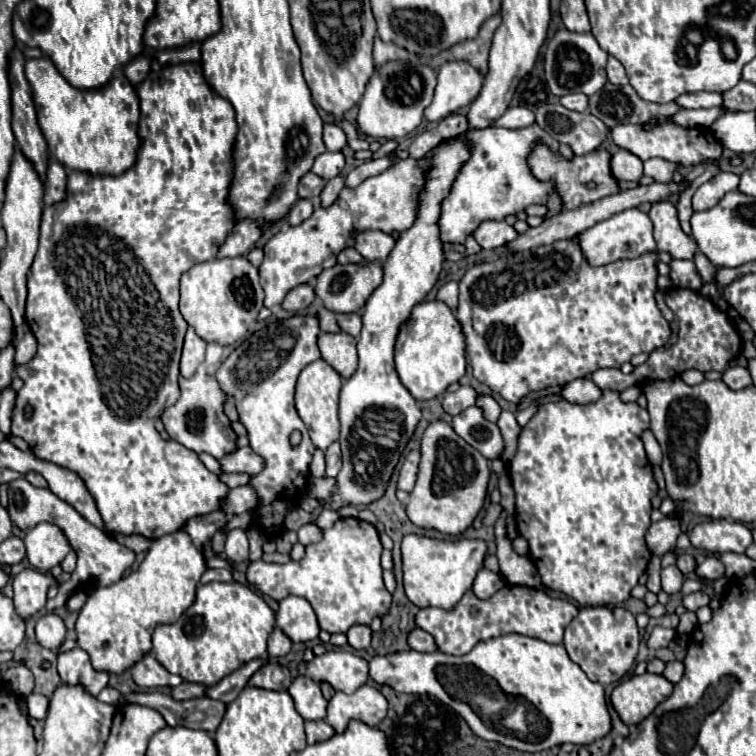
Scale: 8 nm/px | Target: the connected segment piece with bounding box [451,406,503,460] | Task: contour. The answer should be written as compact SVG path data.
M469 406L461 414L453 416L453 430L485 458L497 460L503 454L503 438L495 422L483 416L479 406Z

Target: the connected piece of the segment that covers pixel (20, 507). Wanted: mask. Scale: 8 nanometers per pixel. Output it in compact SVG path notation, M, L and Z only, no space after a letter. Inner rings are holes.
M25 478L9 482L9 506L7 506L7 512L11 516L13 526L17 526L19 530L31 530L41 522L51 522L51 524L59 526L63 530L69 546L77 554L77 568L71 572L69 582L65 582L61 588L58 588L55 598L48 599L46 603L46 609L49 612L64 606L69 598L69 592L75 590L81 582L87 582L89 578L93 578L97 582L97 586L109 586L109 584L117 582L123 576L123 572L135 560L135 554L129 548L121 546L111 536L101 532L97 526L89 524L73 506L69 506L67 502L57 498L49 488L35 488Z

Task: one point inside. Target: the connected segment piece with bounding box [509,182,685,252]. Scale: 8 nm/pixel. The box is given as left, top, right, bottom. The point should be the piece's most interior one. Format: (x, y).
(566, 224)

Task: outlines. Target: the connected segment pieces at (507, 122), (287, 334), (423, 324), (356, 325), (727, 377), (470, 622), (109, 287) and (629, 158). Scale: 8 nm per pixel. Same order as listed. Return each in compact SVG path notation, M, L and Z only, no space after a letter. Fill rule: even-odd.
M525 105L509 107L503 116L491 122L493 126L501 126L501 128L525 128L533 123L535 123L535 115Z
M293 316L289 320L273 322L241 342L215 372L221 390L235 400L239 422L247 430L249 446L265 460L263 470L251 476L249 486L255 494L259 494L259 502L255 506L255 526L267 540L275 540L285 530L285 516L299 506L311 474L309 464L317 450L293 402L299 372L313 360L321 358L317 336L319 322L313 316ZM295 430L303 436L299 446L291 446L291 434Z
M439 300L421 302L403 324L395 344L395 368L415 400L431 400L465 374L465 338L451 308Z
M335 314L335 318L343 332L347 332L355 338L359 336L359 332L361 332L361 316L359 314Z
M731 366L723 372L723 378L721 378L731 390L743 390L747 386L751 386L751 374L747 368L741 368L741 366Z
M509 584L509 586L503 586L491 598L493 600L479 600L471 590L467 590L467 594L463 594L463 598L451 610L439 610L429 606L419 610L415 622L419 628L423 628L435 638L439 652L461 656L461 654L467 654L477 642L503 636L509 632L539 638L549 644L561 644L567 624L579 612L579 608L569 600L551 598L543 590L527 588L527 586Z
M183 62L175 66L165 66L157 72L151 72L139 86L135 86L135 92L139 96L139 128L137 134L141 138L141 146L137 150L135 164L119 174L119 176L101 176L91 172L69 172L67 174L67 198L63 202L51 204L43 208L41 214L41 228L39 228L39 250L35 254L31 274L27 280L27 306L25 306L25 318L39 342L39 350L35 358L23 366L17 368L19 378L23 380L23 388L17 392L17 404L13 408L13 426L11 434L21 436L31 452L45 462L53 462L57 466L69 468L75 474L79 474L91 492L91 496L97 502L97 508L103 516L105 528L109 532L119 534L143 534L145 538L161 538L165 534L177 532L189 518L203 516L209 512L219 510L221 498L227 494L227 486L217 478L217 474L209 472L203 462L197 458L197 454L189 448L185 448L179 442L167 442L159 436L155 430L155 420L161 416L161 412L175 404L179 398L179 358L181 358L181 346L183 336L187 330L187 322L179 314L179 278L183 272L187 272L191 266L199 262L213 260L219 246L225 242L231 228L237 224L233 218L233 212L227 204L227 188L233 178L233 142L237 134L237 122L235 122L235 110L231 110L231 104L225 98L219 98L211 86L207 86L207 80L203 78L203 68L199 62ZM25 406L31 406L31 416L25 416Z
M619 150L613 158L611 158L611 172L617 180L639 180L643 176L643 166L639 164L639 158L633 156L627 150Z

